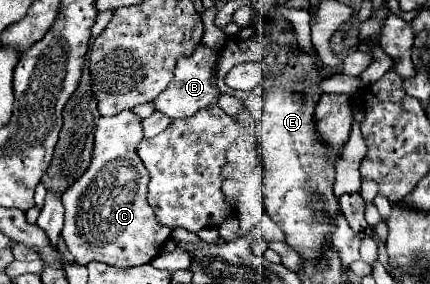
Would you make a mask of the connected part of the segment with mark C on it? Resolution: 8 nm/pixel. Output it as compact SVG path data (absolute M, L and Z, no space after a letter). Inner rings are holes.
M131 110L101 118L95 130L93 156L87 172L61 196L65 208L61 236L79 266L87 266L89 262L105 262L109 266L147 264L159 254L171 234L171 228L161 226L155 220L153 208L147 204L149 174L137 154L141 140L141 118Z

